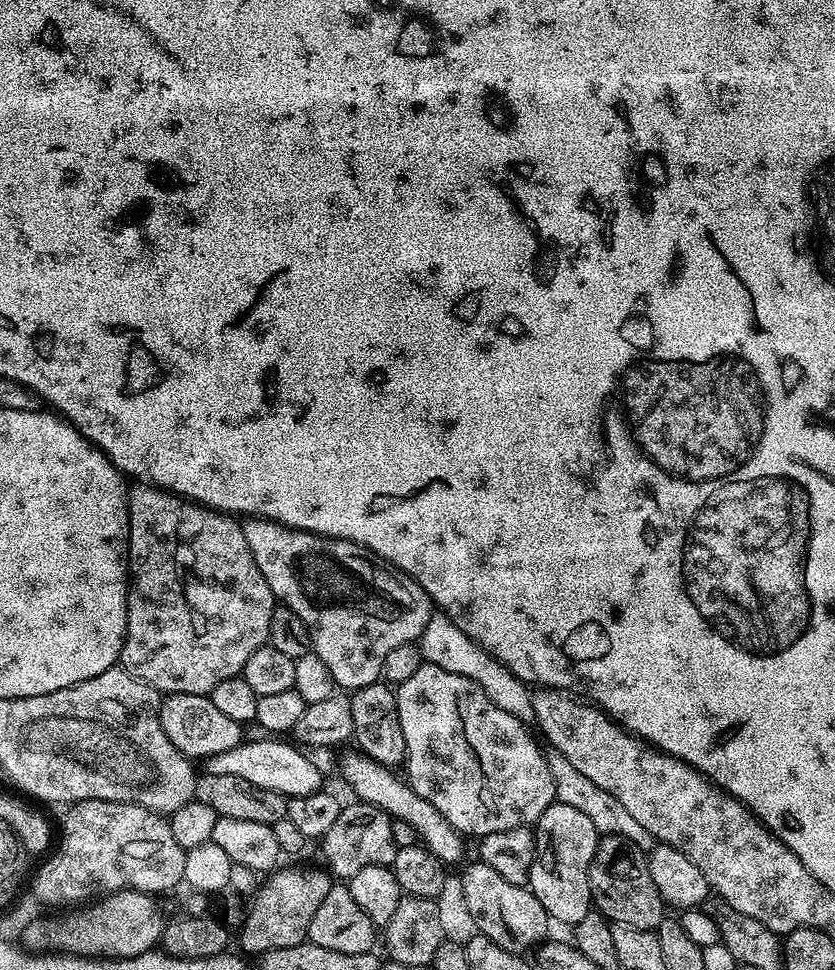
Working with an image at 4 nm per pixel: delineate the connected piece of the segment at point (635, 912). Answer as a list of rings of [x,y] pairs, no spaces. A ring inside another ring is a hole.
[[[601,835],[597,839],[588,881],[593,905],[612,924],[655,930],[666,918],[666,905],[654,887],[654,878],[650,878],[645,853],[626,838]]]

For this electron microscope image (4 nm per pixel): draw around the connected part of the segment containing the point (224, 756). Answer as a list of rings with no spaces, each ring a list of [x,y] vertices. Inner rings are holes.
[[[264,738],[268,740],[248,740],[245,739],[234,750],[222,750],[222,754],[214,754],[203,761],[203,771],[209,776],[218,774],[231,774],[234,778],[246,778],[246,782],[254,782],[254,786],[263,786],[265,790],[274,790],[281,792],[286,798],[293,796],[305,796],[311,792],[321,791],[320,768],[301,750],[295,743],[287,744],[284,738]]]

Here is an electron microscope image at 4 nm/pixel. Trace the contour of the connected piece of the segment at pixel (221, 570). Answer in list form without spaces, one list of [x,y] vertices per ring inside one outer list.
[[[148,482],[133,483],[128,489],[128,574],[128,621],[118,664],[135,680],[141,680],[157,692],[208,696],[214,686],[218,686],[218,682],[241,675],[246,666],[246,658],[250,658],[254,650],[268,644],[270,614],[275,610],[278,601],[266,583],[266,578],[262,578],[262,570],[258,570],[258,562],[254,562],[254,554],[250,554],[250,546],[246,546],[246,534],[241,521],[235,515],[225,514],[215,508],[206,508],[203,504],[185,500],[175,492],[167,492],[165,488],[157,488]]]

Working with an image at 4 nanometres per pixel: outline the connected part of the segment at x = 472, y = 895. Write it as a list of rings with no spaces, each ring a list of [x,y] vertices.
[[[473,862],[460,876],[460,892],[464,895],[469,918],[476,923],[475,929],[503,949],[520,954],[526,951],[524,949],[528,944],[539,945],[549,935],[548,911],[542,902],[538,902],[538,898],[534,898],[532,889],[522,884],[506,882],[506,878],[502,878],[498,870],[490,870],[490,866]]]

